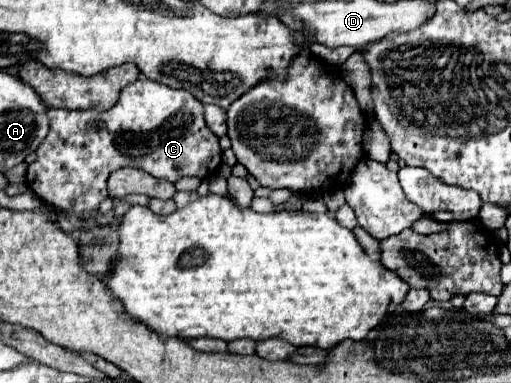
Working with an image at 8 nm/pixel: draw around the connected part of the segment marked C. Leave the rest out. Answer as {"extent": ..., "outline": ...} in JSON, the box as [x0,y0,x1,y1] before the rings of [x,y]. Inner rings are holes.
{"extent":[27,79,221,217],"outline":[[[137,79],[135,83],[121,89],[119,101],[109,111],[67,111],[49,109],[49,133],[41,147],[35,151],[35,161],[27,167],[27,185],[37,193],[47,205],[59,211],[71,211],[77,217],[97,211],[97,207],[109,197],[107,179],[113,171],[121,167],[137,167],[153,177],[167,179],[171,183],[185,175],[195,175],[199,179],[215,175],[221,165],[219,137],[213,135],[203,119],[203,105],[185,89],[169,89],[157,81]]]}

